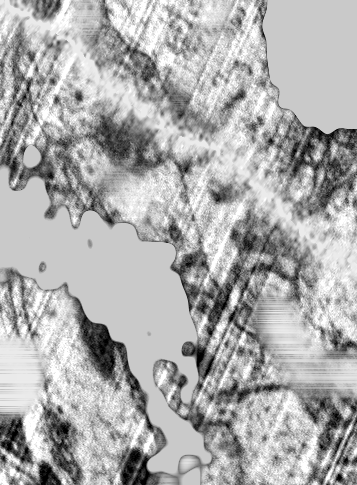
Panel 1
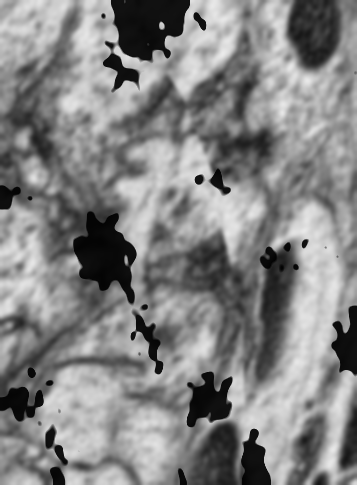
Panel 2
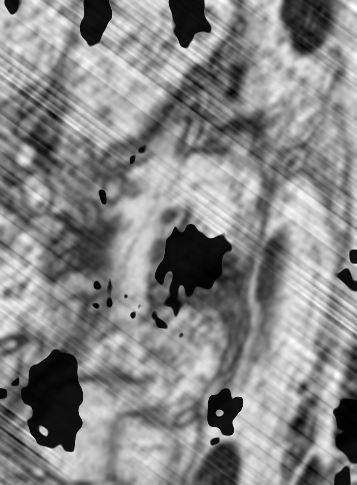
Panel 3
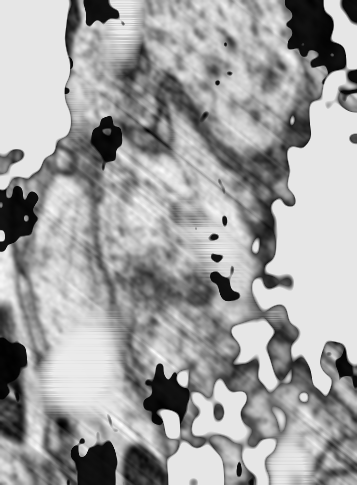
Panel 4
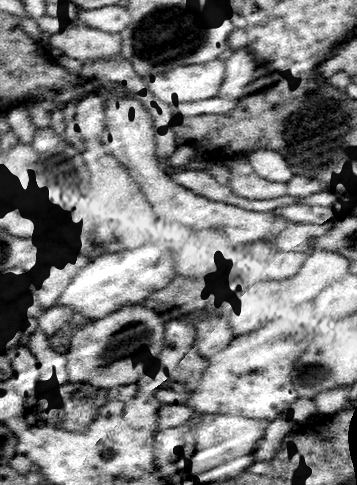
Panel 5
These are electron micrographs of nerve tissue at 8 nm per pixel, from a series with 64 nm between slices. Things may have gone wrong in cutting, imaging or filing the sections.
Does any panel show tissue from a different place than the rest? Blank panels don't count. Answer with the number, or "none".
5

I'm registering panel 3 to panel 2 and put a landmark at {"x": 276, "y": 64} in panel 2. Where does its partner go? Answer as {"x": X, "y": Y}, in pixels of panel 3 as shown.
{"x": 272, "y": 46}

